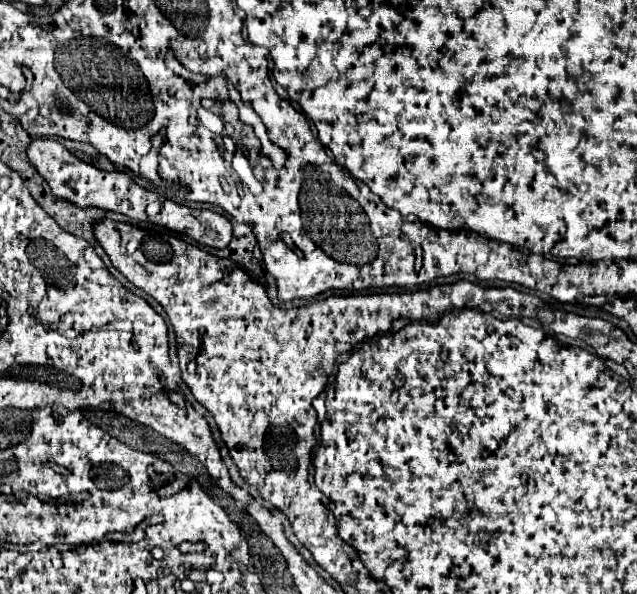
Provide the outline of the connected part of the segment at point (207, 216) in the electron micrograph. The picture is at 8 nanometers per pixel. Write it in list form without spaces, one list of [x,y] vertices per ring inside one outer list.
[[[189,208],[189,236],[205,246],[227,248],[233,236],[231,222],[213,210]]]

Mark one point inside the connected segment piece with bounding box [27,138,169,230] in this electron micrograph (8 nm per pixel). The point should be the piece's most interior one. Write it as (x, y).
(82, 184)

